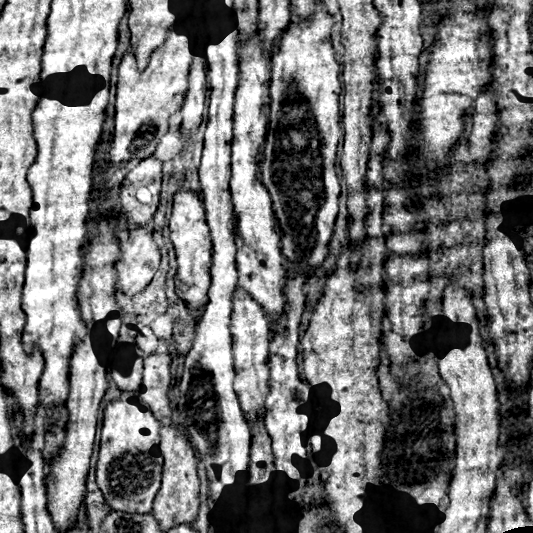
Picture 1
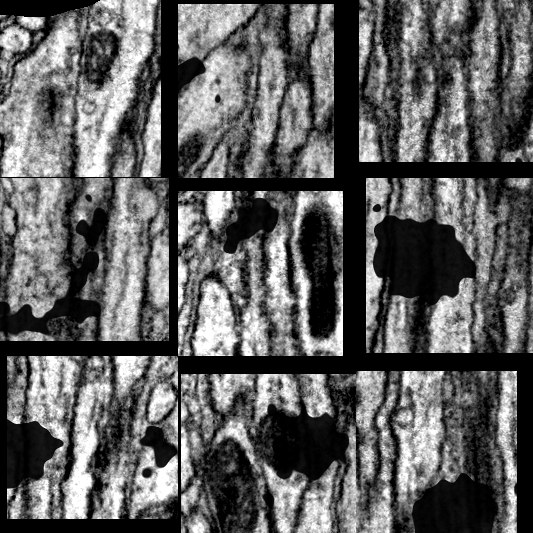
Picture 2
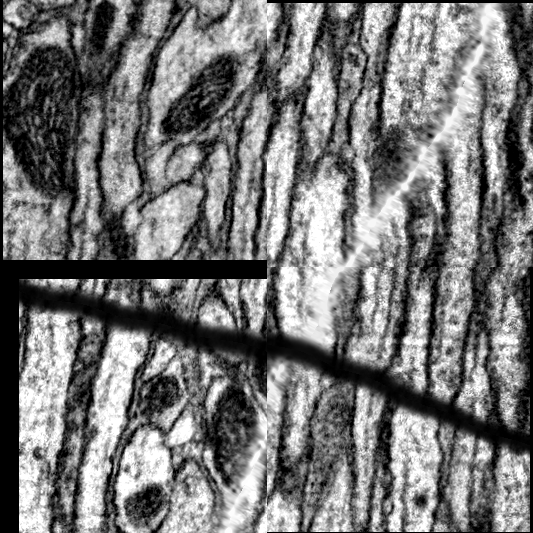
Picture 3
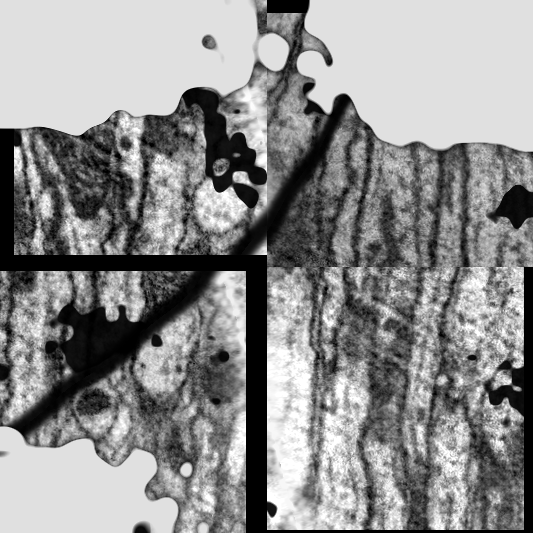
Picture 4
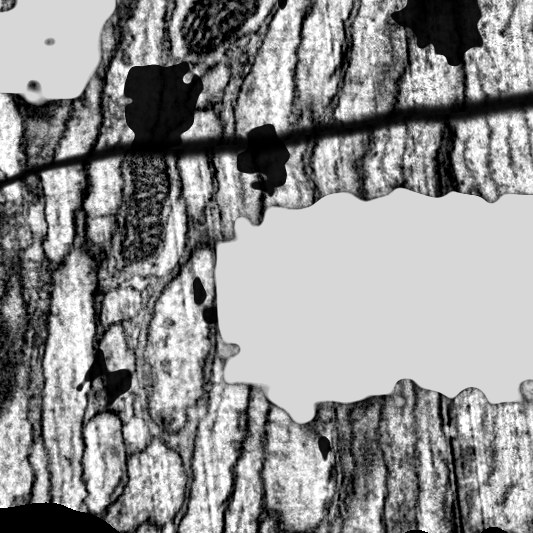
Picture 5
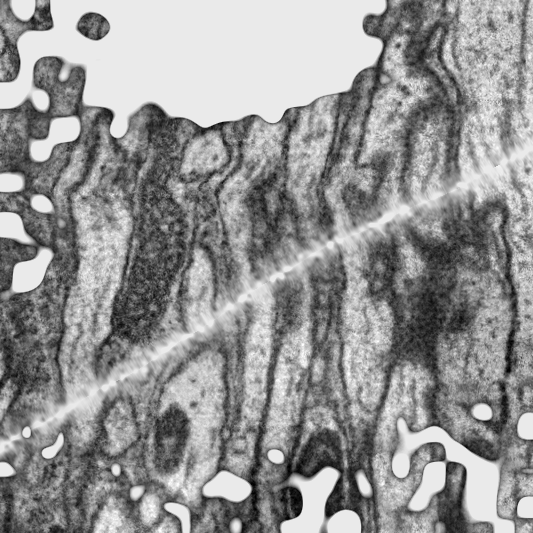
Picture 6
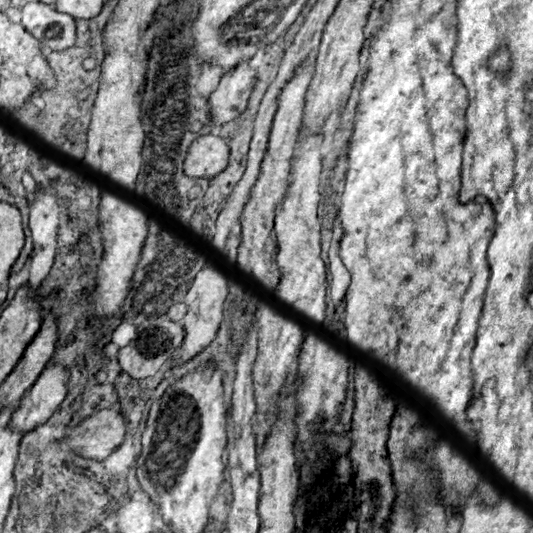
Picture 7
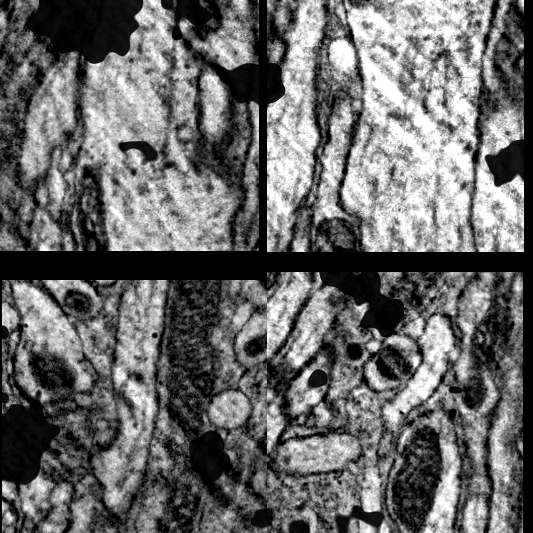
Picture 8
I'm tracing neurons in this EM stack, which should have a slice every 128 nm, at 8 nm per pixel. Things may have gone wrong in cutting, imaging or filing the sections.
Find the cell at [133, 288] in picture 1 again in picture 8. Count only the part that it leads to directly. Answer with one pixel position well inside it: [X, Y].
[229, 410]

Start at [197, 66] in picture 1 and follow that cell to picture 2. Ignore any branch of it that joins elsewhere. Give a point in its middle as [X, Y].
[219, 201]

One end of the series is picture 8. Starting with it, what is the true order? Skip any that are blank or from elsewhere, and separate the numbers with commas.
8, 7, 6, 5, 4, 3, 2, 1

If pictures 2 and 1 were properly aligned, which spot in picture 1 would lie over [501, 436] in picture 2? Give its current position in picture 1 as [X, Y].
[491, 355]

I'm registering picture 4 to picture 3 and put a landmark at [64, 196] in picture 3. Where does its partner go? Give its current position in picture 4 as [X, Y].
[106, 183]

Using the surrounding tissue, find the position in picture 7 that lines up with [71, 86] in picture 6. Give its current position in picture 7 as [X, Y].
[63, 101]

